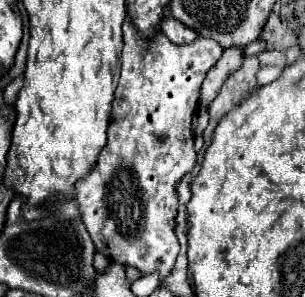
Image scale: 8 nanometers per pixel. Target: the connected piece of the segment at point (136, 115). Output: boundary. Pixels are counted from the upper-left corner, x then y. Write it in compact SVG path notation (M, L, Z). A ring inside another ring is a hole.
M130 17L124 25L124 51L122 51L122 77L112 101L112 115L108 125L108 143L100 151L92 171L76 183L76 201L82 219L92 235L96 251L114 263L136 267L142 277L158 273L160 281L172 271L180 253L180 243L174 235L174 217L178 209L176 183L194 169L196 149L192 133L192 117L198 107L198 95L208 69L220 59L222 47L208 37L198 37L190 45L174 45L162 31L152 39L144 39Z

